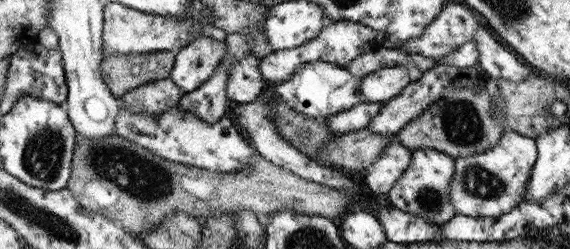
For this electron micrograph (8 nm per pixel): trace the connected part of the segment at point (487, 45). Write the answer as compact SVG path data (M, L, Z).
M478 27L472 41L477 44L478 62L485 72L485 78L511 80L516 83L531 75L532 69L518 54L500 45L487 29Z

